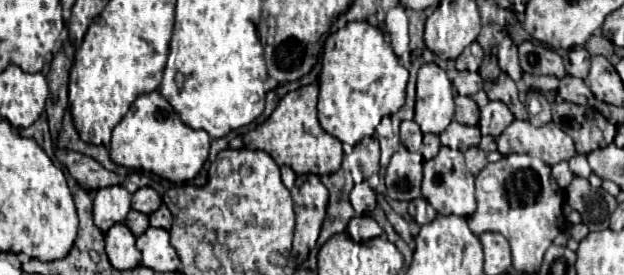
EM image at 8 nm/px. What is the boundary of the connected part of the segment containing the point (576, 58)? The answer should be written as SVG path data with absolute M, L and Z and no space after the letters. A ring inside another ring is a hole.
M585 48L571 50L567 54L567 72L571 76L577 76L577 78L585 80L587 72L589 72L589 66L591 66L591 54Z

